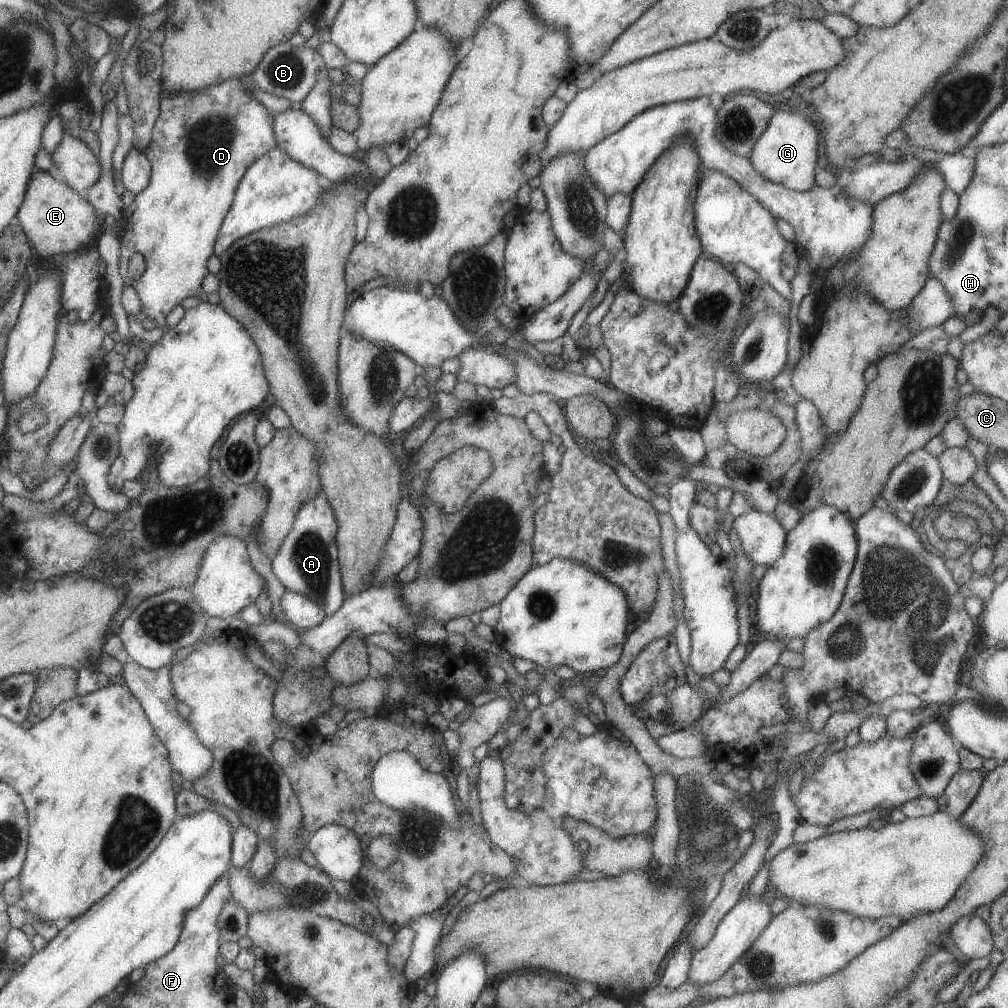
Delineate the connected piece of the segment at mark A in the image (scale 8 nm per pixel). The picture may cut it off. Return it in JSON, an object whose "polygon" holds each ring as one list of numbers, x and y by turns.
{"polygon":[[323,491,310,502,302,504,296,512,292,530,286,534,280,550,272,562,276,578,286,590,300,592,312,602,316,602,325,616,332,616,344,603,347,593,342,583,339,551,336,543,337,522,334,510]]}

